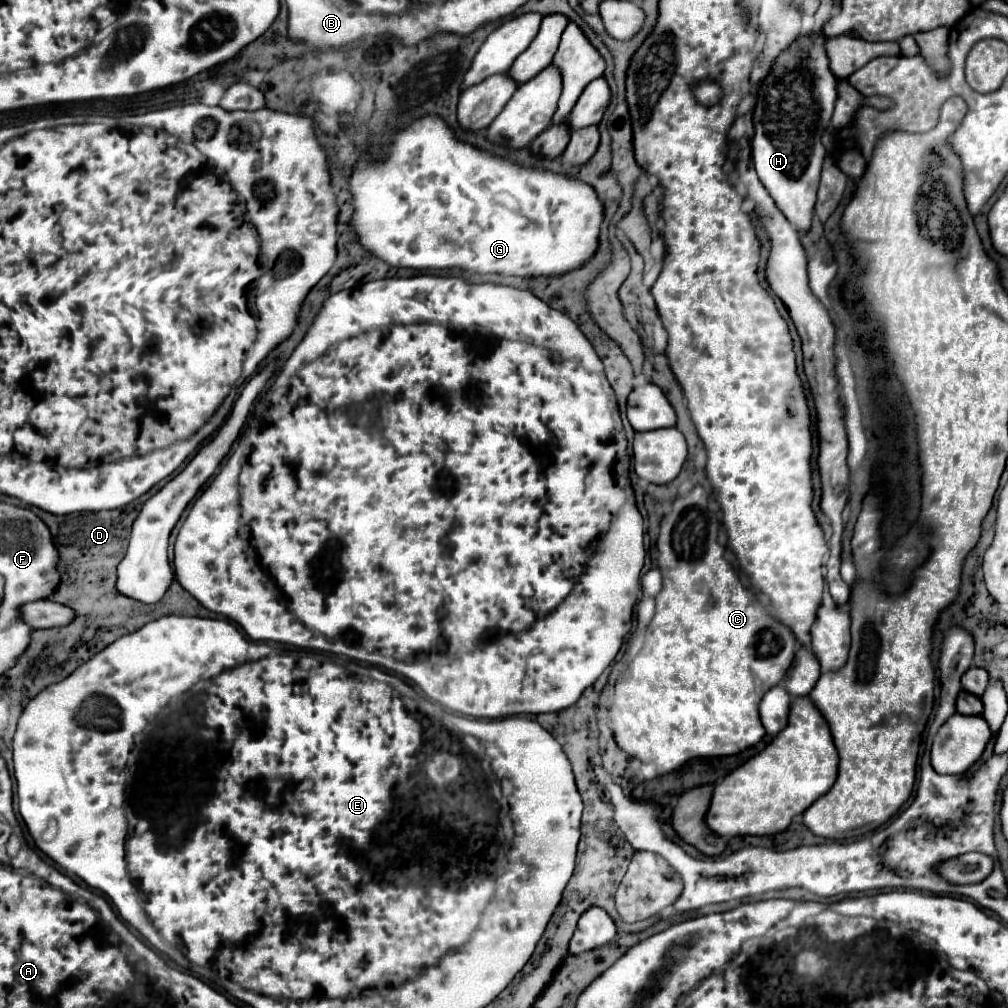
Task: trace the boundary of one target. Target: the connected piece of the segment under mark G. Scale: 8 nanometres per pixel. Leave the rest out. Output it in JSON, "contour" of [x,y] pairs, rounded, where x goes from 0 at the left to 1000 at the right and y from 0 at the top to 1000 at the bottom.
{"contour":[[[429,114],[427,118],[415,118],[415,122],[411,122],[411,126],[405,126],[403,130],[391,132],[391,134],[389,134],[389,142],[387,142],[387,146],[385,146],[385,156],[383,156],[383,160],[379,160],[379,162],[367,162],[363,156],[355,158],[355,162],[351,164],[349,176],[347,176],[347,193],[349,193],[351,213],[353,213],[353,217],[349,217],[349,225],[351,225],[351,229],[353,229],[355,237],[357,237],[357,241],[359,241],[369,253],[373,253],[375,257],[383,259],[383,261],[389,263],[389,265],[409,265],[409,267],[456,265],[456,267],[460,267],[460,269],[472,269],[472,271],[500,271],[500,273],[512,273],[512,275],[526,275],[526,273],[542,273],[542,275],[546,275],[546,273],[556,273],[556,271],[562,271],[562,269],[565,269],[565,267],[569,267],[569,265],[575,265],[581,257],[585,257],[587,251],[589,251],[589,247],[593,245],[593,231],[595,231],[595,223],[597,223],[597,201],[593,201],[593,193],[589,193],[589,189],[585,189],[585,186],[581,186],[579,182],[569,182],[569,178],[563,178],[563,176],[558,174],[558,172],[550,174],[550,172],[546,172],[546,170],[518,168],[516,164],[512,164],[512,162],[508,162],[508,160],[504,160],[504,158],[496,158],[496,156],[490,156],[490,154],[486,154],[486,152],[480,152],[480,150],[476,150],[476,148],[472,148],[472,146],[468,146],[468,144],[464,144],[464,142],[454,140],[454,138],[450,136],[450,130],[448,130],[446,126],[442,126],[442,122],[438,122],[438,118],[431,118],[431,114]]]}

